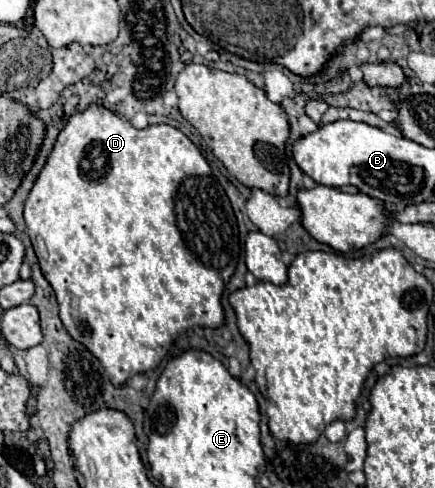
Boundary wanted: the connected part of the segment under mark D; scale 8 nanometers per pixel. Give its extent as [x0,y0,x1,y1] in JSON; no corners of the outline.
[24,103,240,387]

